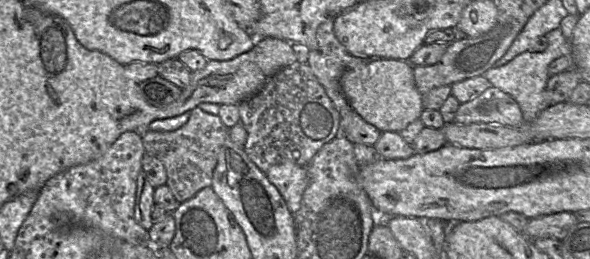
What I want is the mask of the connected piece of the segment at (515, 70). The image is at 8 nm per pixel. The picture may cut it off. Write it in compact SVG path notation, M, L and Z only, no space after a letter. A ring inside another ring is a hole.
M560 27L545 36L548 39L548 47L543 52L523 52L502 66L491 67L483 74L493 87L514 98L522 111L524 123L534 121L544 109L550 106L544 98L544 90L550 78L548 73L550 63L561 56L571 54L570 42L564 37Z

